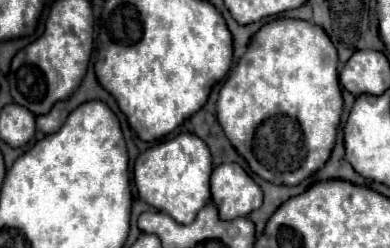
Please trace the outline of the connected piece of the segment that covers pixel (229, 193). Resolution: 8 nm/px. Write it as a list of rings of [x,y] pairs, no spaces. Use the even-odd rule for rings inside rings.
[[[236,162],[214,168],[210,188],[212,202],[218,208],[220,218],[248,216],[252,210],[262,206],[260,186]]]

